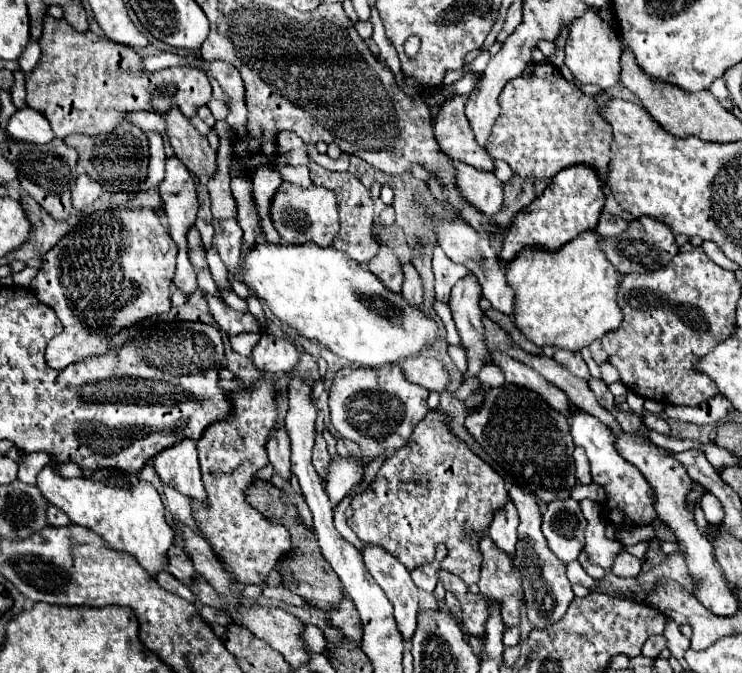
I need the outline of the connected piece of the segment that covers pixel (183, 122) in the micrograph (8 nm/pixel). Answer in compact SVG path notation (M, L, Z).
M176 105L162 115L166 123L166 135L174 147L176 157L206 185L216 169L216 153L208 139L176 109Z

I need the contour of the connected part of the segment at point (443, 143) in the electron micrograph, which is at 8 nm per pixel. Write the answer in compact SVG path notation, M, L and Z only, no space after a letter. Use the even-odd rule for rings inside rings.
M458 95L442 107L434 123L438 147L450 159L468 163L480 171L494 171L494 159L482 145L476 143L472 127L464 115L466 99L466 95Z

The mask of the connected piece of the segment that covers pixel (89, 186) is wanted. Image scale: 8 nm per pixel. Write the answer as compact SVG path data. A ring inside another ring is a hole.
M80 175L76 179L76 185L72 189L72 205L76 209L86 209L88 205L92 205L102 193L100 183L96 183L92 177L88 175Z

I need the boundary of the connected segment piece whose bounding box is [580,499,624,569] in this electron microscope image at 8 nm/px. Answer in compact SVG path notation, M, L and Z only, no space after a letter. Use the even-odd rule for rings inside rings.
M582 499L580 507L582 507L584 517L588 519L584 551L590 561L594 561L596 565L600 565L604 569L610 569L614 563L614 557L624 549L624 545L620 545L618 541L610 541L606 537L606 533L604 533L606 517L598 503L594 503L590 499Z

